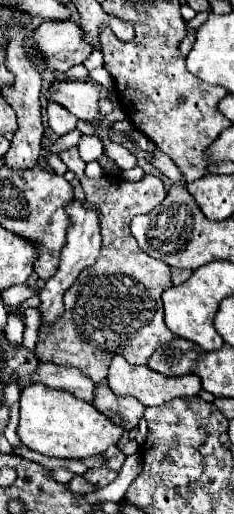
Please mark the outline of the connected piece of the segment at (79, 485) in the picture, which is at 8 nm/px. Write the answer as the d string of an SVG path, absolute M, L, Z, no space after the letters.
M73 476L73 480L71 480L67 486L69 486L69 490L75 492L75 494L85 494L85 492L93 492L93 490L95 490L93 484L89 484L83 476Z

